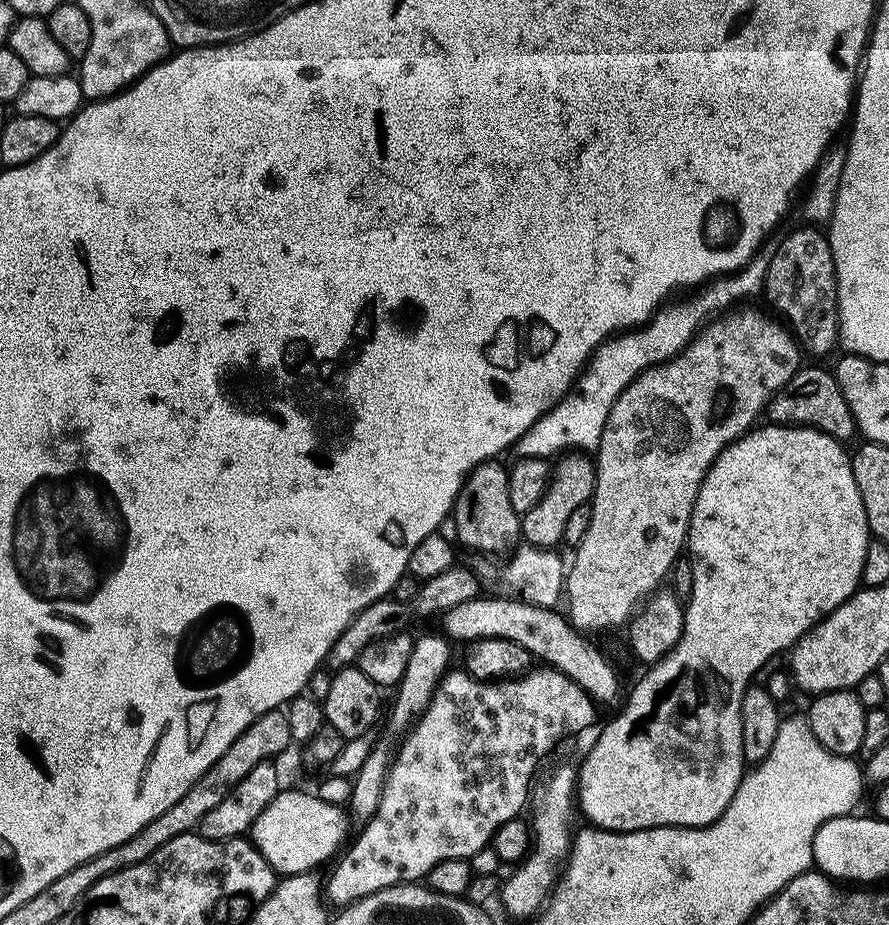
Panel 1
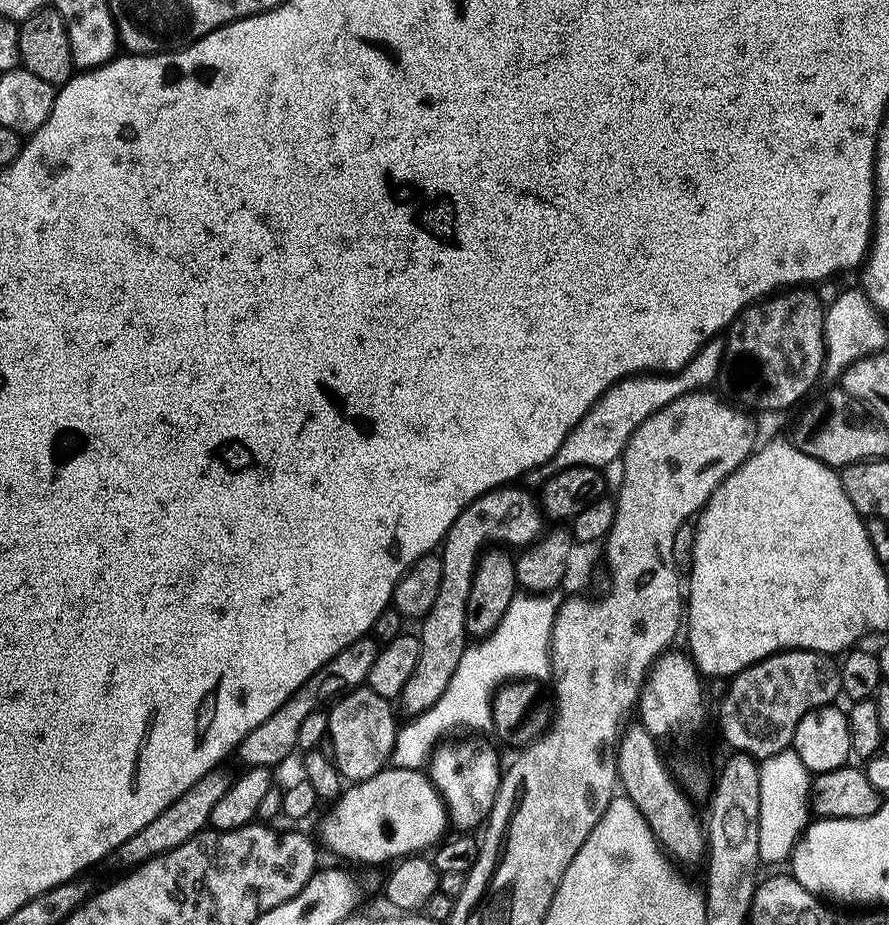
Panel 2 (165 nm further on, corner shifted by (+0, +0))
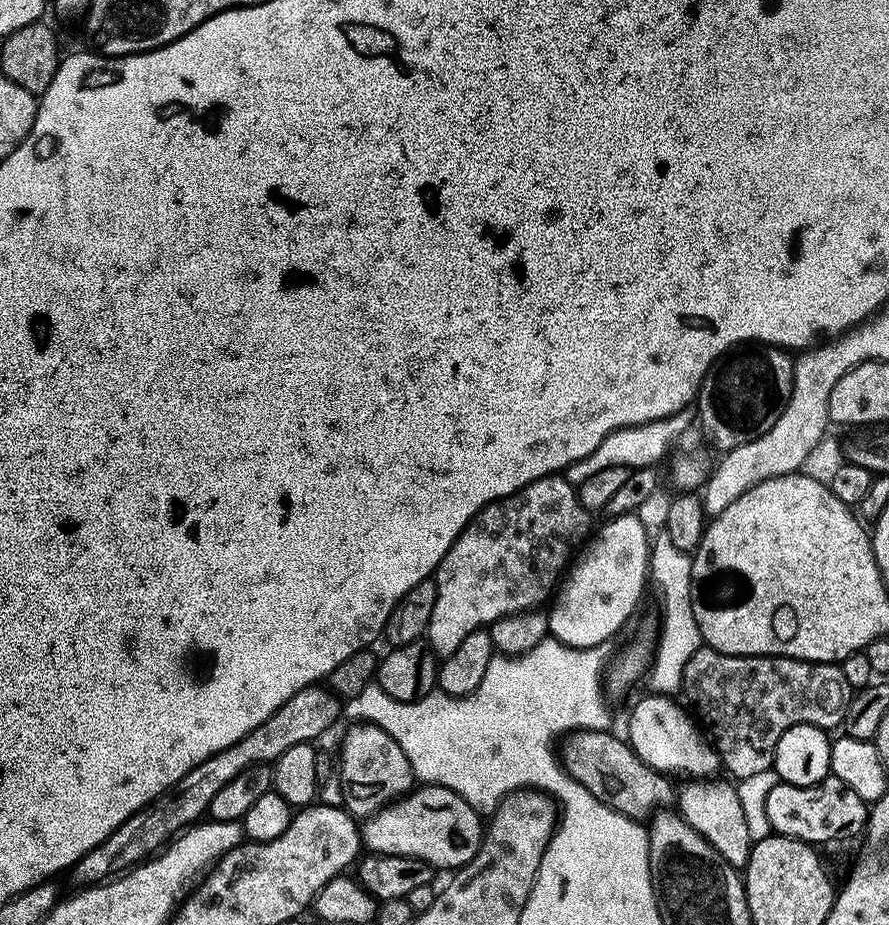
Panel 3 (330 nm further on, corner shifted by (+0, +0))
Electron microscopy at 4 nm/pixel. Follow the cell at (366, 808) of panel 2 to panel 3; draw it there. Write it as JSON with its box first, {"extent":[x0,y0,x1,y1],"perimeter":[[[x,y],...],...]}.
{"extent":[362,786,486,870],"perimeter":[[[420,786],[408,793],[403,800],[389,804],[375,816],[367,817],[362,828],[362,844],[369,853],[378,856],[416,856],[434,870],[452,868],[459,870],[470,863],[480,852],[486,839],[486,824],[480,813],[466,803],[454,790],[435,786]]]}

